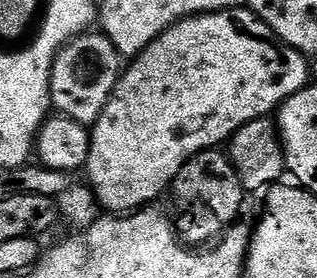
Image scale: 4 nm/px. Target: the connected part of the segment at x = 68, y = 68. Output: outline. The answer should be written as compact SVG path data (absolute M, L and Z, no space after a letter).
M102 32L77 34L59 50L50 72L51 109L59 117L69 118L85 128L91 127L106 108L122 73L120 53Z

